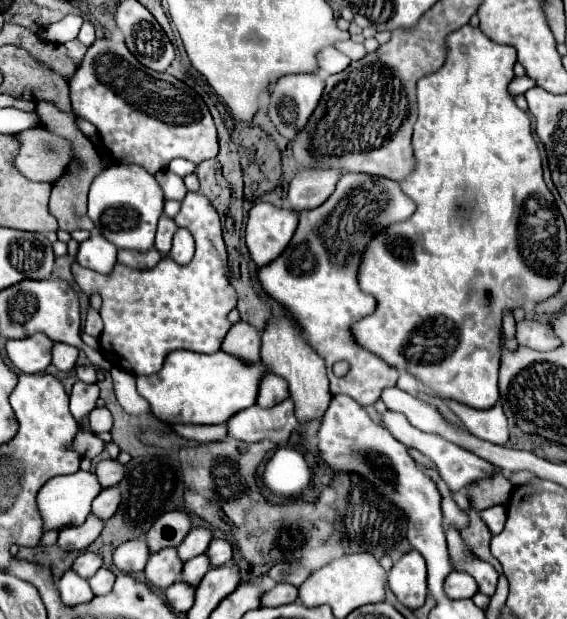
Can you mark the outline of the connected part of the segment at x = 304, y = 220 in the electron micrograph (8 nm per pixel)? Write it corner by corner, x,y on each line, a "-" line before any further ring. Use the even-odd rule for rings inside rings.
361,172
343,174
335,192
321,206
301,212
289,248
273,260
273,264
267,264
257,272
263,290
287,308
303,328
305,340
327,362
331,394
347,394
361,406
375,404
381,398
381,392
395,386
399,378
397,368
385,364
377,354
353,340
351,326
377,308
377,300
371,294
361,292
357,282
361,256
377,230
403,222
413,212
415,202
405,196
395,180
-
341,360
349,362
351,368
339,378
333,374
333,364

